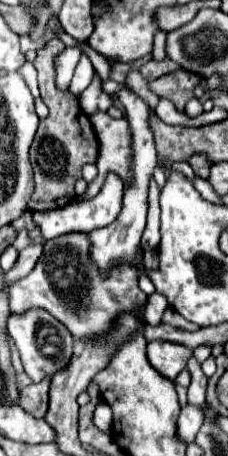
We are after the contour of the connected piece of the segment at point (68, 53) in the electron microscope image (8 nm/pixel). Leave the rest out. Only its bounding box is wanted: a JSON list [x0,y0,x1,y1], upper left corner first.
[55,42,85,90]

